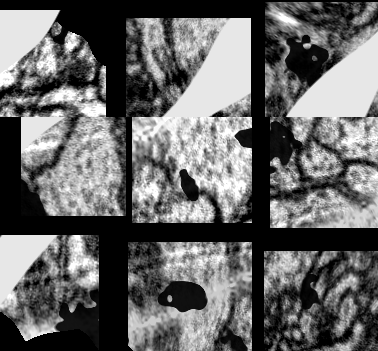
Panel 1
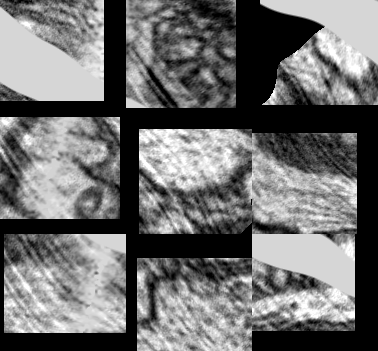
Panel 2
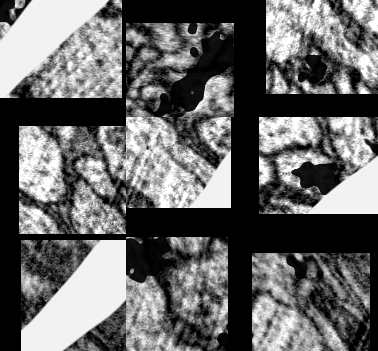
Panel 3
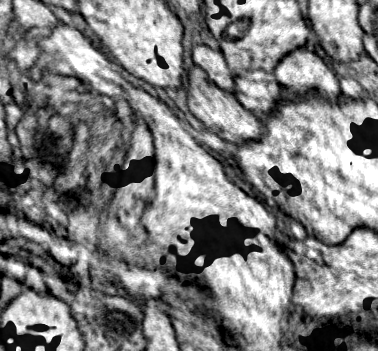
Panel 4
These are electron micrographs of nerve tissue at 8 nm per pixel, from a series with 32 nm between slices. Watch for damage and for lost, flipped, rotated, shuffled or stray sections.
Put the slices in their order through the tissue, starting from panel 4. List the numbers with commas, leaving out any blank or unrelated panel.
4, 1, 2, 3

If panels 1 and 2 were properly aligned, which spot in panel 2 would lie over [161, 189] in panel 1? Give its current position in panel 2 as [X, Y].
[157, 262]

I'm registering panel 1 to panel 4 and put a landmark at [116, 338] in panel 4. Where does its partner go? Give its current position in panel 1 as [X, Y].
[27, 308]

